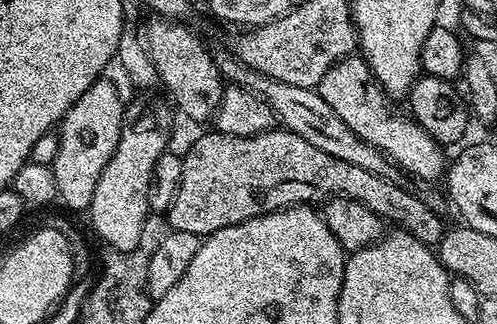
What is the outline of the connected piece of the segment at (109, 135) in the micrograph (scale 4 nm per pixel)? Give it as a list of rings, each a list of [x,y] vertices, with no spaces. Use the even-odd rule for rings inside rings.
[[[104,76],[94,82],[57,126],[59,147],[50,167],[53,180],[57,180],[58,201],[71,210],[90,211],[97,180],[101,180],[101,172],[105,172],[105,164],[109,164],[121,136],[125,102],[119,99],[119,90],[109,78]]]

